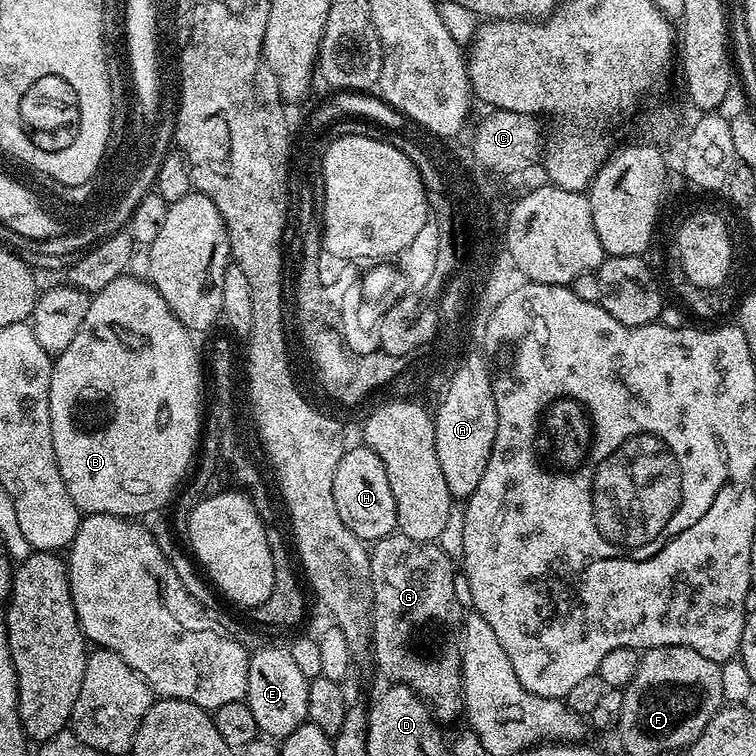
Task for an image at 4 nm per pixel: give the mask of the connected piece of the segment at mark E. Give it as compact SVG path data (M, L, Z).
M287 647L260 648L253 651L248 658L248 694L246 702L250 706L250 714L254 714L257 729L265 737L283 738L298 730L298 726L306 723L306 694L308 679L302 675L294 658L290 658Z

